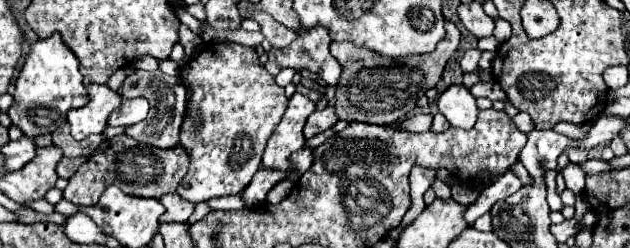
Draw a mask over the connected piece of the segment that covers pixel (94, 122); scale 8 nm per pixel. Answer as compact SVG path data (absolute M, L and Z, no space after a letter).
M89 85L87 93L91 97L89 105L69 111L67 121L71 125L71 135L75 139L85 139L93 133L103 133L109 115L119 107L121 95L111 91L107 85Z

